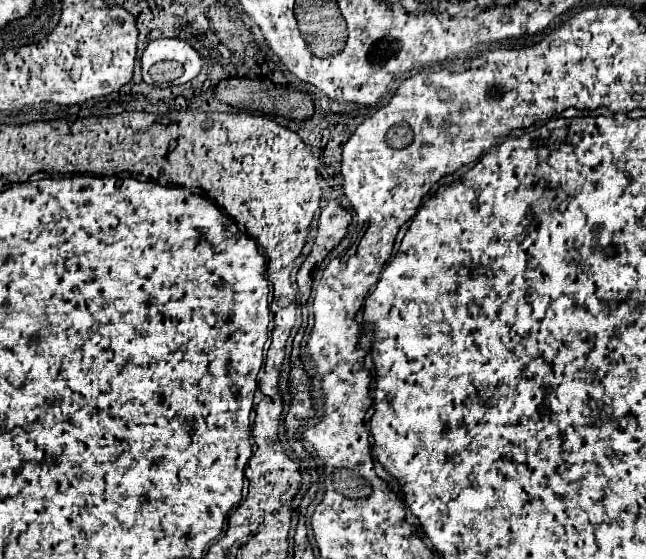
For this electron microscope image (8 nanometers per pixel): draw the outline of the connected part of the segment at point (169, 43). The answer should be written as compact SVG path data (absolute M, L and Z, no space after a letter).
M162 36L162 38L152 40L142 54L142 76L144 76L146 84L152 84L152 78L148 76L148 68L162 60L176 60L176 62L184 64L186 66L186 74L184 74L186 82L196 78L202 70L202 58L190 44L186 44L180 38L164 38Z

